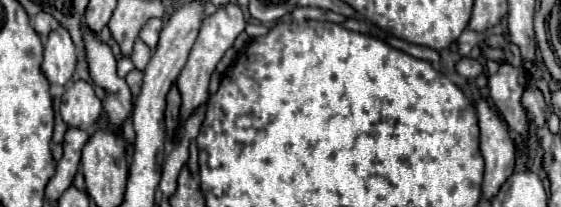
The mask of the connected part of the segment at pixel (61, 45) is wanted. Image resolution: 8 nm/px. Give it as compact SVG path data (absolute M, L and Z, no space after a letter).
M57 27L47 37L41 69L51 83L67 85L73 77L75 63L77 63L77 55L75 55L75 45L71 41L71 35L65 27Z

